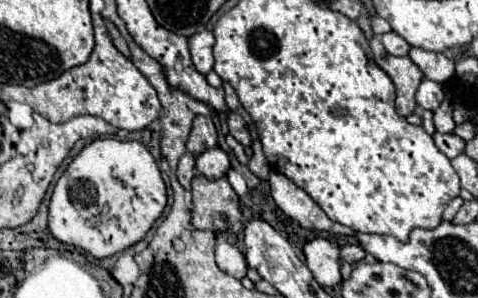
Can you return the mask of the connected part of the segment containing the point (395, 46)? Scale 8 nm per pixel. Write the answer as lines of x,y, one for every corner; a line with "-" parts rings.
396,32
382,34
382,36
380,36
380,40
382,40
382,44
384,44
386,52
388,52
388,54
392,54
392,56
406,56
406,54
408,54
408,50
410,50
410,44
408,44
404,38
400,38

